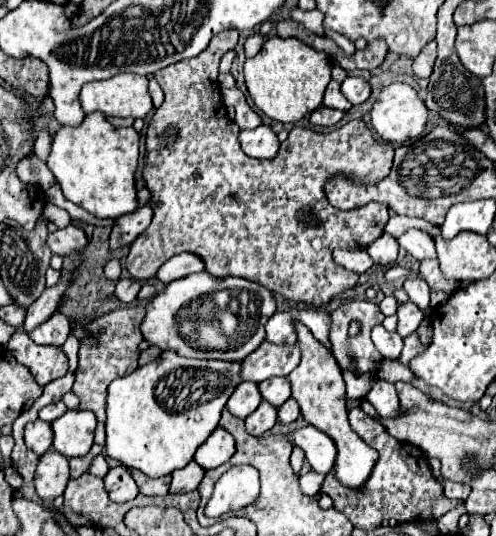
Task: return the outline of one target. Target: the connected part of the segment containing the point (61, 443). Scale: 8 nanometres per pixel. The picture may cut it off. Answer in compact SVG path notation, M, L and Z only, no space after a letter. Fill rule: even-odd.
M67 410L61 418L51 422L53 448L67 458L85 456L93 446L93 430L97 426L91 410Z

